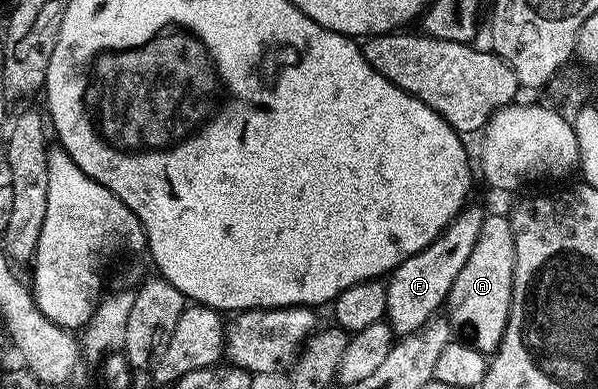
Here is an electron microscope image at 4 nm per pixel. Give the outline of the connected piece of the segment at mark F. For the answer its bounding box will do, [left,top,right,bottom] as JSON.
[385,203,483,335]

